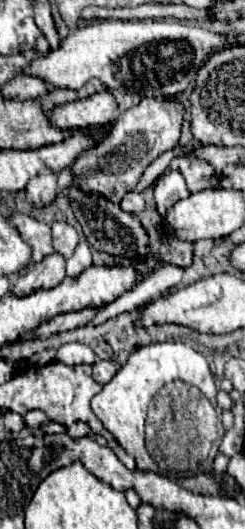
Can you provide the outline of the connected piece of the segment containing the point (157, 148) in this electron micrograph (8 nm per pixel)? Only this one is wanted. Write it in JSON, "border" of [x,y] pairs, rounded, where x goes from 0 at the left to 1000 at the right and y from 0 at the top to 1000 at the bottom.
{"border":[[[580,185],[563,200],[482,219],[408,276],[367,280],[310,299],[294,310],[310,348],[351,355],[351,363],[400,363],[482,386],[514,363],[547,359],[563,336],[620,302],[637,302],[661,287],[727,276],[743,223],[751,200],[727,185]]]}

